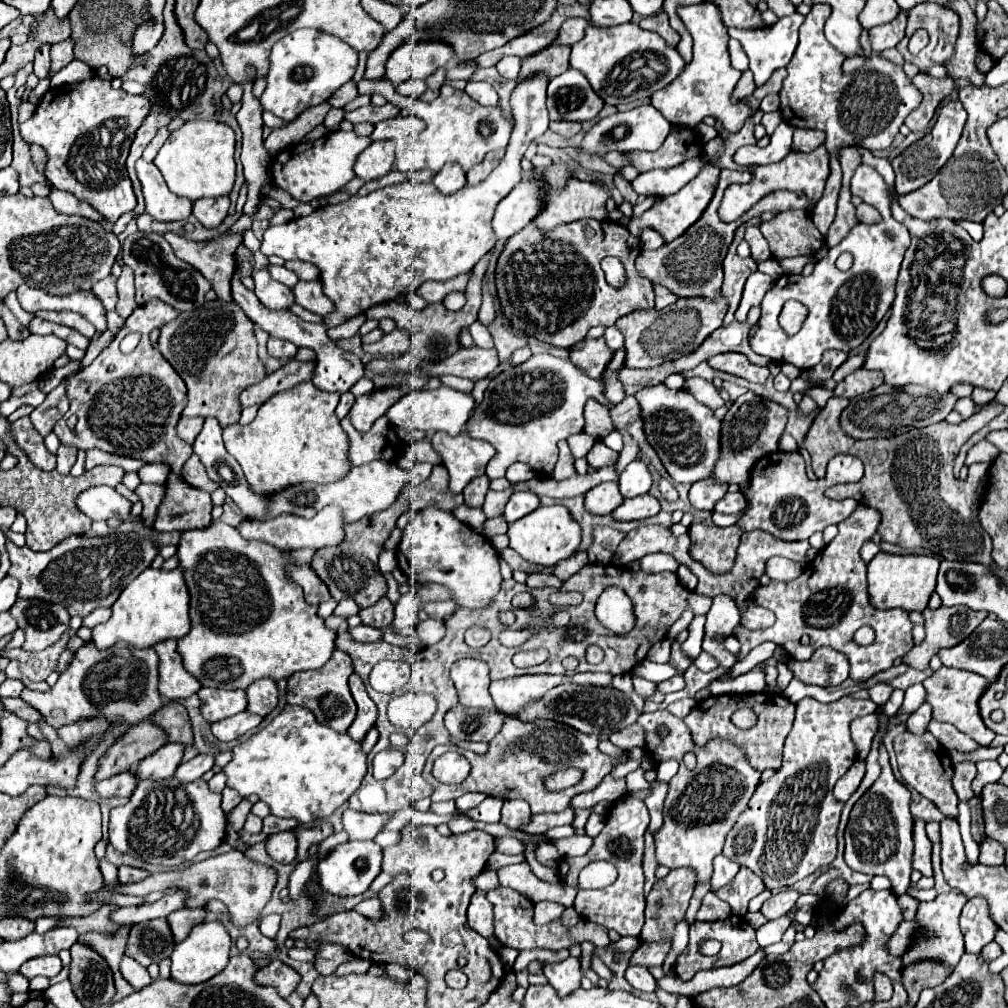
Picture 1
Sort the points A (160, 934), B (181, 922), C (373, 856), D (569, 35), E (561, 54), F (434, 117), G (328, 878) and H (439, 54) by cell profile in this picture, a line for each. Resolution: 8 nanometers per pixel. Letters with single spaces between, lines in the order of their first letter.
A
B
C G
D
E
F
H

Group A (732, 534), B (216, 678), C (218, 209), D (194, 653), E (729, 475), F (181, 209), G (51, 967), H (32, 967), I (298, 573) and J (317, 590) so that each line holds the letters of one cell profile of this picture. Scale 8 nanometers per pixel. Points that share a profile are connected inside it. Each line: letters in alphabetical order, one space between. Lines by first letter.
A
B D
C
E
F
G H
I J

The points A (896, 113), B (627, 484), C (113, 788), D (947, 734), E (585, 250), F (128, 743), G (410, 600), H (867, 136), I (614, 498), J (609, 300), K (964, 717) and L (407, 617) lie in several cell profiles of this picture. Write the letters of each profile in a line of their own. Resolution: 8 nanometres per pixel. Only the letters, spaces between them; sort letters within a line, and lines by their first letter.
A H
B
C
D
E J
F
G L
I
K

